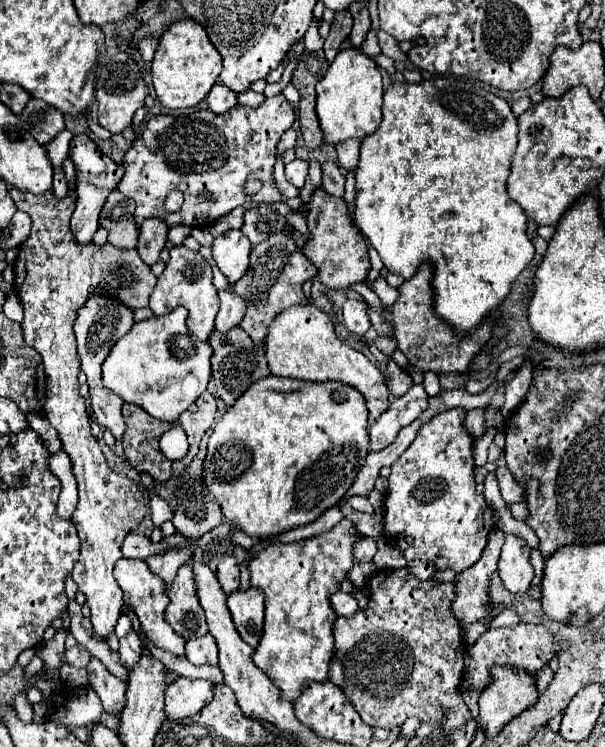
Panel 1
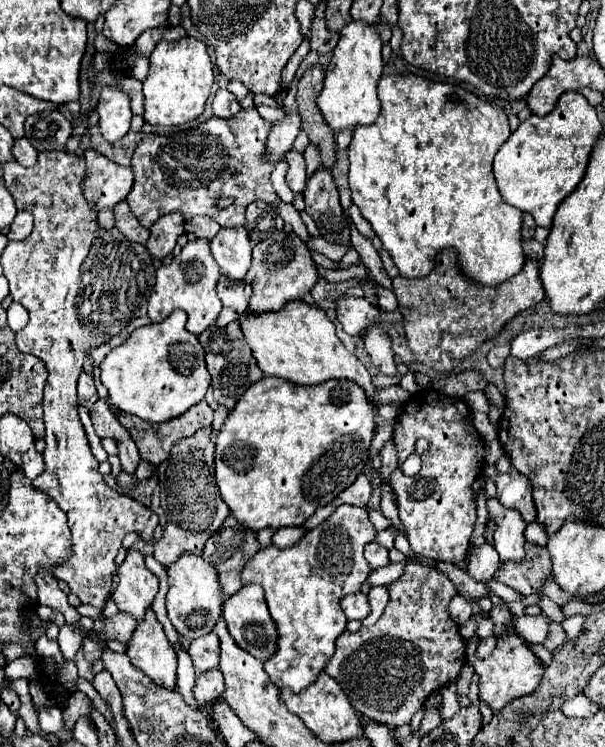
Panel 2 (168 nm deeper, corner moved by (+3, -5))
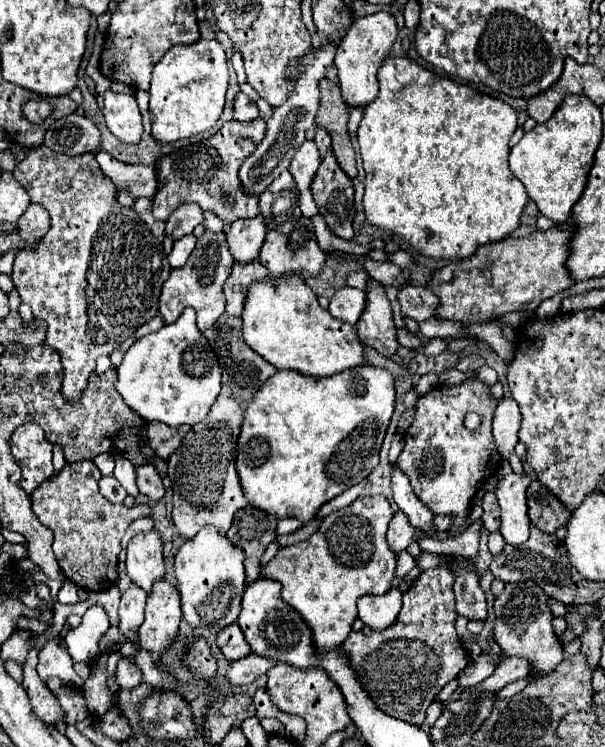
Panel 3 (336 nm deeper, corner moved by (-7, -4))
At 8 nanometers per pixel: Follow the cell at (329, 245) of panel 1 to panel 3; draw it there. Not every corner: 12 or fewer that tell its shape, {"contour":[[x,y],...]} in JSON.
{"contour":[[334,152],[310,184],[334,234],[352,238],[354,186]]}

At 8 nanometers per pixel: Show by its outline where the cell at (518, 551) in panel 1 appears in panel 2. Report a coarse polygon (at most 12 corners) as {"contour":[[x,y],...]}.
{"contour":[[488,499],[500,561],[524,559],[522,515]]}

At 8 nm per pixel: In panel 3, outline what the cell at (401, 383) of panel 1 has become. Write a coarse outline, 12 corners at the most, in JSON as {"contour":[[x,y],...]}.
{"contour":[[368,276],[366,310],[358,318],[362,344],[390,358],[396,324],[384,286]]}

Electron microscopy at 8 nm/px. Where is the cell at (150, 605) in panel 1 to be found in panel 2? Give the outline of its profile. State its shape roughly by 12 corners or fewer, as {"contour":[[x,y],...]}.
{"contour":[[130,549],[112,599],[140,623],[158,593],[144,555]]}

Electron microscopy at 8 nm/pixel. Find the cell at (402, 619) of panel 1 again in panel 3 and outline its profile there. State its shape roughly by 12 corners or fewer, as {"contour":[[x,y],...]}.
{"contour":[[428,568],[396,622],[342,648],[368,696],[420,726],[468,664],[454,574]]}

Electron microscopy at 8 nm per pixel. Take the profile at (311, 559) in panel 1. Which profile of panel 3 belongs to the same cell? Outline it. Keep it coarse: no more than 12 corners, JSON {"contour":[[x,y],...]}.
{"contour":[[384,496],[334,510],[262,570],[318,650],[340,646],[396,554]]}

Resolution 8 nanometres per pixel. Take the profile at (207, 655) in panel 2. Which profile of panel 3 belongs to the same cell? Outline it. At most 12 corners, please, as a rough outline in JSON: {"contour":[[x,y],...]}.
{"contour":[[236,622],[218,632],[218,646],[230,660],[252,652]]}

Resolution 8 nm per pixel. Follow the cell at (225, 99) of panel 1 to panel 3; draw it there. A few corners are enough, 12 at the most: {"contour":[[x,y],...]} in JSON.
{"contour":[[242,92],[234,100],[234,120],[250,122],[258,106]]}

